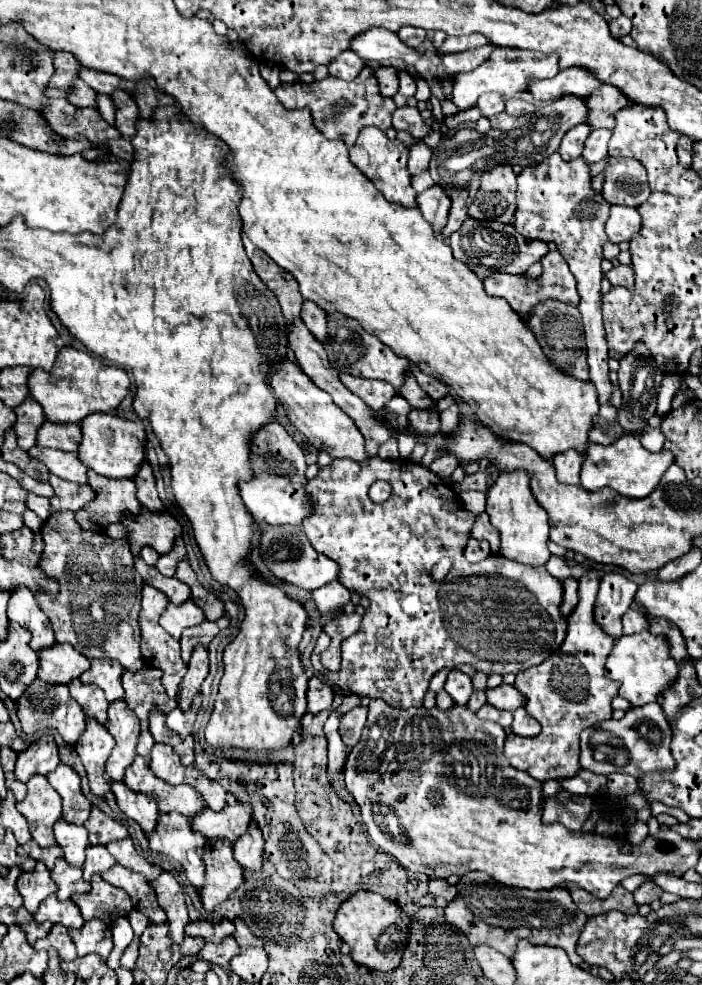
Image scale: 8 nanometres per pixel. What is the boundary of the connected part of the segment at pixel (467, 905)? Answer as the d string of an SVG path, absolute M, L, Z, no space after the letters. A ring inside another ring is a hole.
M470 871L460 877L458 895L446 905L446 921L460 929L472 947L490 945L496 951L512 957L516 953L518 941L528 941L530 945L548 945L560 947L568 953L568 959L574 965L584 965L576 951L580 931L584 929L586 915L574 905L570 893L562 887L554 891L528 891L520 887L504 887L484 875L482 871Z

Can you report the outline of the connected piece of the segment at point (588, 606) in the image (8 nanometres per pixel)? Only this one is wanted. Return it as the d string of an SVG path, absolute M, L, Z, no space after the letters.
M588 565L578 579L578 605L568 617L566 641L560 651L554 651L544 663L516 675L514 687L526 697L526 711L542 725L540 735L526 739L508 735L504 755L518 771L532 775L538 781L572 777L580 771L580 733L604 719L612 717L610 701L618 695L618 683L606 675L606 659L614 647L614 637L608 635L594 619L594 599L600 583L600 569Z

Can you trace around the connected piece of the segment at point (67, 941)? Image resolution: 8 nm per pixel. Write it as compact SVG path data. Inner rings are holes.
M54 925L52 931L34 943L34 949L54 949L58 951L60 955L60 961L74 961L78 955L76 955L76 949L74 949L74 943L68 935L68 929L64 925Z

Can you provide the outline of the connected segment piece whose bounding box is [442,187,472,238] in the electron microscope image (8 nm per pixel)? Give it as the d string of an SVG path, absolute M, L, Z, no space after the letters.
M444 187L444 191L446 191L446 193L450 195L450 199L452 199L448 223L442 231L443 237L447 238L454 231L460 229L464 219L468 219L468 207L470 207L470 203L472 203L472 191L470 191L468 187L466 187L466 189L460 189L460 187Z

